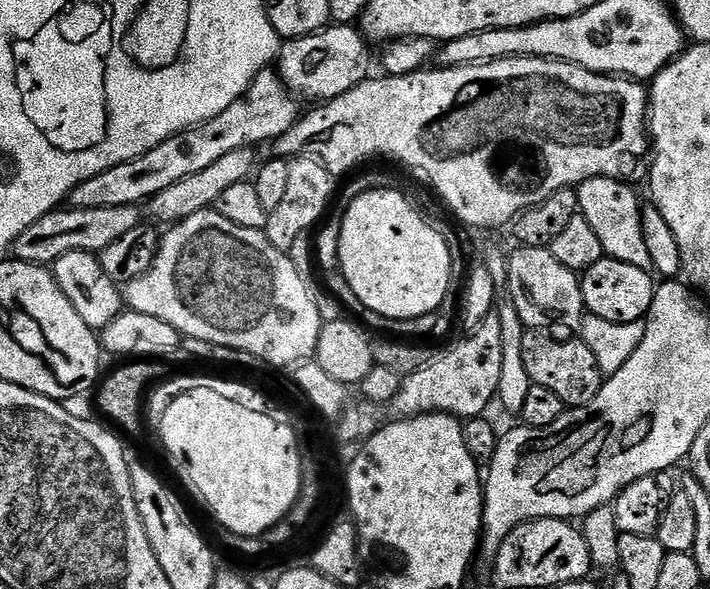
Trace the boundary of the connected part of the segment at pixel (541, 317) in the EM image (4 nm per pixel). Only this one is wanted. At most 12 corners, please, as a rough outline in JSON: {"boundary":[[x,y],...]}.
{"boundary":[[547,248],[507,257],[525,329],[579,333],[581,277]]}

